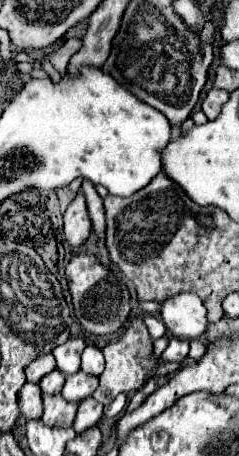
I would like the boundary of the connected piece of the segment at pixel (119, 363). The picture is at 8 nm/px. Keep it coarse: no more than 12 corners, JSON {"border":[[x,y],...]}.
{"border":[[139,318],[103,348],[107,368],[93,398],[109,406],[149,376],[169,376],[177,362],[153,358]]}

